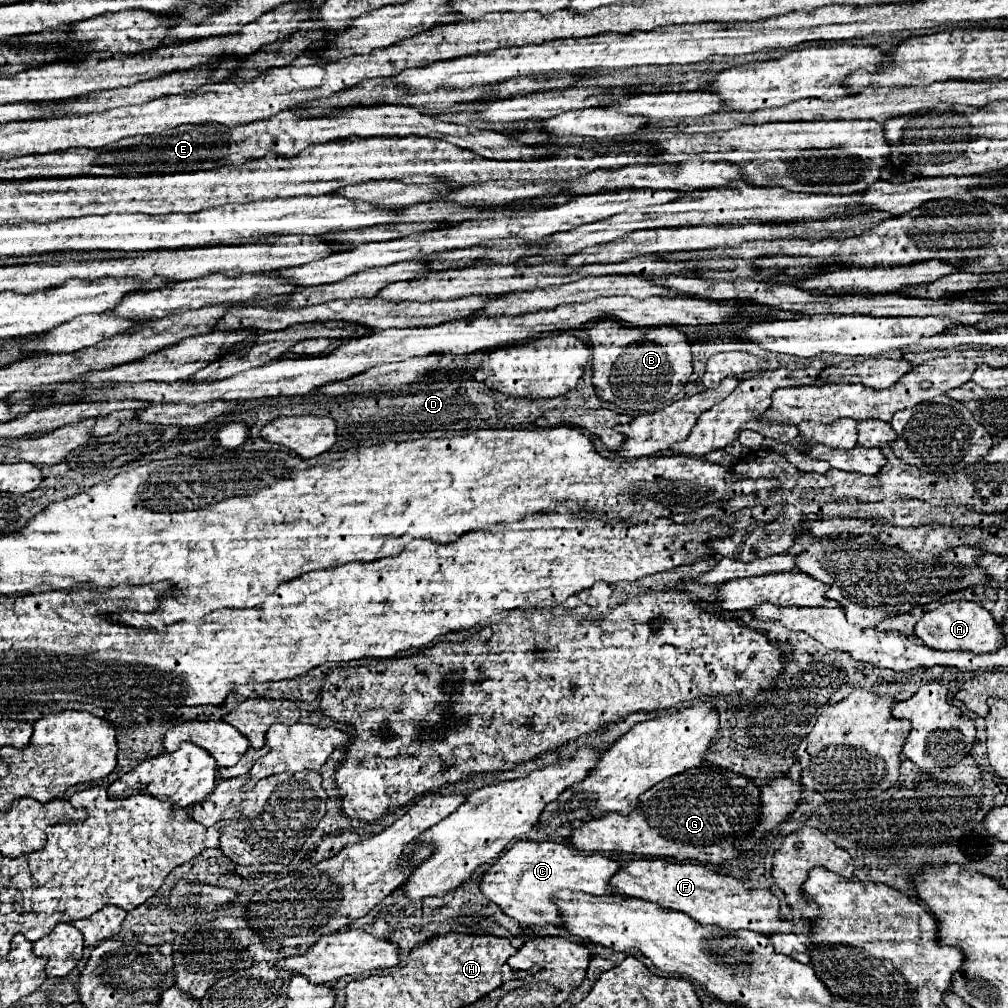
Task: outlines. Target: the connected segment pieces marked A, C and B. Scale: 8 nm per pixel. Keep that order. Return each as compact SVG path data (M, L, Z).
M951 601L923 615L921 621L915 625L915 637L923 645L939 651L993 653L1005 645L1005 635L999 623L993 619L993 615L981 605L969 603L969 601Z
M517 841L505 851L481 877L481 893L487 895L501 911L517 919L523 927L531 925L559 925L555 903L551 895L557 889L573 889L589 895L611 893L609 879L619 871L621 863L605 855L579 855L573 847L557 841Z
M603 321L591 329L593 357L593 387L597 397L617 405L623 411L657 411L671 403L671 399L683 389L693 371L691 367L691 343L687 335L675 327L659 329L633 329L631 339L625 347L607 349L603 347Z

